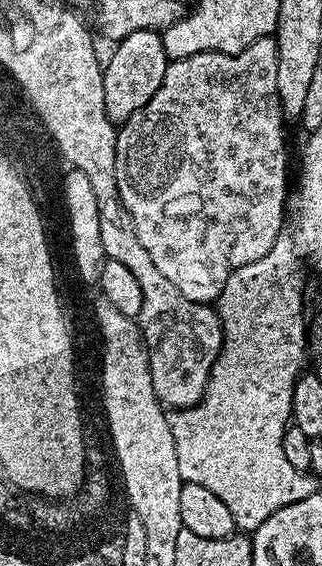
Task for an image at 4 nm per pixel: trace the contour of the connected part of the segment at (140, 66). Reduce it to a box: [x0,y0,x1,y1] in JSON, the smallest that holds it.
[102,30,170,124]

